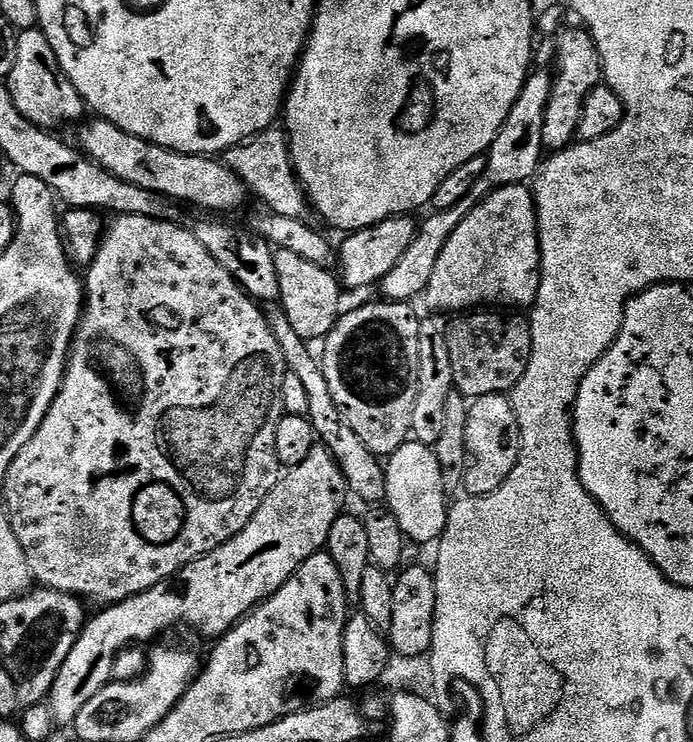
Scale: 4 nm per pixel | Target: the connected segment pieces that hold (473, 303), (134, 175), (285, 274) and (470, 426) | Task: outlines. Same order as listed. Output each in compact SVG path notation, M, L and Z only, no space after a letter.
M507 184L487 193L465 214L460 225L450 234L446 246L442 246L442 254L438 254L438 262L434 262L434 274L430 274L426 301L434 311L451 314L476 310L481 306L528 310L536 301L539 285L540 239L536 229L536 197L531 187Z
M90 120L80 132L79 147L85 156L101 164L110 174L122 178L122 182L130 182L130 186L142 186L142 190L157 192L177 202L186 200L190 204L197 204L205 208L208 214L232 212L250 200L248 188L238 178L238 174L234 174L234 170L230 170L219 159L171 152L168 148L146 142L134 134L126 134L126 130L114 126L109 120Z
M283 250L276 252L276 270L280 287L279 303L283 312L288 315L290 326L294 326L294 330L305 342L323 341L336 325L338 313L341 311L341 281L335 275L332 277L333 273L329 269L314 266L314 262L306 262L306 258L298 258L298 254Z
M507 395L477 396L471 401L466 418L466 450L468 463L464 469L463 491L470 496L485 496L514 470L520 453L520 427L512 409L513 403Z

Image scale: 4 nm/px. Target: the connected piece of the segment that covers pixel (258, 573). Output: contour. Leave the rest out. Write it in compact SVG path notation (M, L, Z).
M317 446L312 449L310 458L298 466L287 469L281 475L278 486L266 494L266 502L258 506L258 514L250 518L250 522L237 536L230 538L222 546L218 546L210 554L190 562L176 575L158 582L150 590L125 600L109 603L105 612L100 612L88 624L88 629L81 631L76 637L76 645L70 650L66 662L58 670L54 678L54 686L50 693L52 719L57 725L75 725L78 714L98 690L113 683L116 658L129 646L144 646L147 640L155 641L159 632L172 628L175 624L189 624L197 628L204 636L219 638L225 636L234 625L240 623L257 605L269 600L292 575L299 570L302 562L306 562L313 554L327 545L330 526L334 526L336 517L341 515L340 495L348 492L348 484L340 467L336 465L328 449Z

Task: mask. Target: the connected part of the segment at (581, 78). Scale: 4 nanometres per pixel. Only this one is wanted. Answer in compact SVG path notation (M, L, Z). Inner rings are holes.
M583 26L565 27L555 41L556 68L550 90L550 102L546 102L546 114L542 122L542 142L549 153L560 152L577 139L576 131L586 106L590 90L594 90L604 79L604 67L596 49L591 32Z

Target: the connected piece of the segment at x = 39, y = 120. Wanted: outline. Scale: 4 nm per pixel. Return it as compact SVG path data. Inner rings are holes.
M39 27L26 28L18 38L18 62L14 70L6 78L10 94L14 98L14 106L27 120L34 122L45 130L60 130L63 124L72 124L75 120L85 119L86 105L78 94L74 82L62 70L58 58L54 54L54 46L41 32Z

